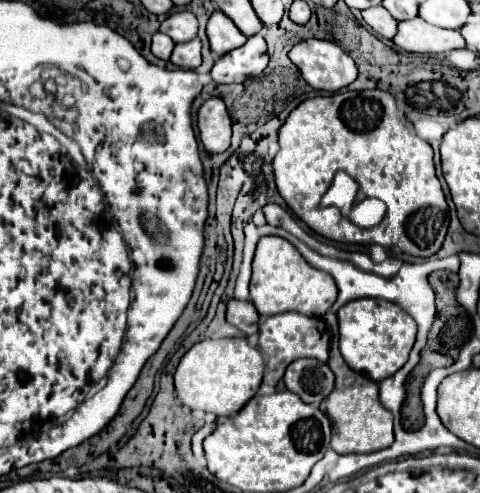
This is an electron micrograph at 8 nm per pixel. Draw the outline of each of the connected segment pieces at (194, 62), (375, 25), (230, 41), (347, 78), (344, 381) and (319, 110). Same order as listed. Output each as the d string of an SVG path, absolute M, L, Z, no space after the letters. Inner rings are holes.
M195 38L191 42L175 44L173 54L171 54L169 60L179 68L195 70L201 64L201 42L199 42L199 38Z
M373 6L373 8L367 8L361 12L363 20L377 32L381 34L383 38L389 38L395 36L395 28L397 28L397 20L383 8L383 6Z
M213 12L209 22L207 22L207 38L209 38L209 46L211 52L215 56L225 56L227 52L239 48L247 38L235 28L235 24L223 16L223 12Z
M303 40L291 48L289 60L301 70L305 82L317 90L335 92L357 78L353 58L329 40Z
M328 311L323 319L331 336L329 366L335 372L335 388L323 400L323 412L331 420L331 448L339 454L353 452L377 452L389 448L393 444L393 414L385 410L379 402L377 382L361 376L353 368L349 368L339 354L338 320L335 313Z
M361 90L361 92L339 92L333 96L317 96L301 102L285 120L279 130L279 152L273 158L275 184L281 198L287 206L301 218L313 232L321 234L327 240L343 244L361 244L371 246L379 244L383 248L399 246L411 256L427 258L435 254L449 226L449 208L441 190L441 182L435 176L433 166L433 148L415 134L413 124L397 108L395 98L383 90ZM337 170L345 170L355 182L359 182L357 202L365 198L379 198L387 204L387 214L383 222L375 228L363 230L351 224L341 216L337 208L321 208L321 196L331 186L331 180Z

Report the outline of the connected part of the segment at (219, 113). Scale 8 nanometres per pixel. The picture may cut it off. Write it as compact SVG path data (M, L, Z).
M209 98L199 108L199 132L201 144L207 152L219 154L229 148L231 142L231 118L221 98Z

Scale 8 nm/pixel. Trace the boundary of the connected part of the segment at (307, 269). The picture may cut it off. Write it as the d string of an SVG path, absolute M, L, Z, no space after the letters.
M263 236L257 242L253 258L253 276L251 276L251 302L255 304L261 316L273 316L281 312L301 312L305 316L321 318L335 302L337 288L335 280L327 272L313 270L297 248L279 236Z

